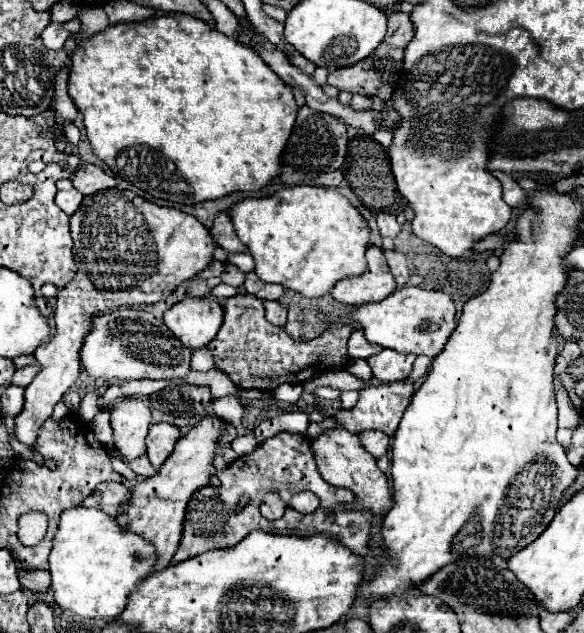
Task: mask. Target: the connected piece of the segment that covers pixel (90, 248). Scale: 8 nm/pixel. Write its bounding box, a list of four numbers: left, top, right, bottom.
[16,188,216,446]

